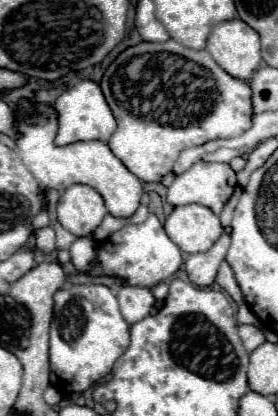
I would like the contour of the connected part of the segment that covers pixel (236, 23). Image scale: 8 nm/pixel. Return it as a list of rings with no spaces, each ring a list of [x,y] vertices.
[[[240,18],[218,22],[208,36],[206,50],[238,80],[248,80],[262,62],[260,36]]]

